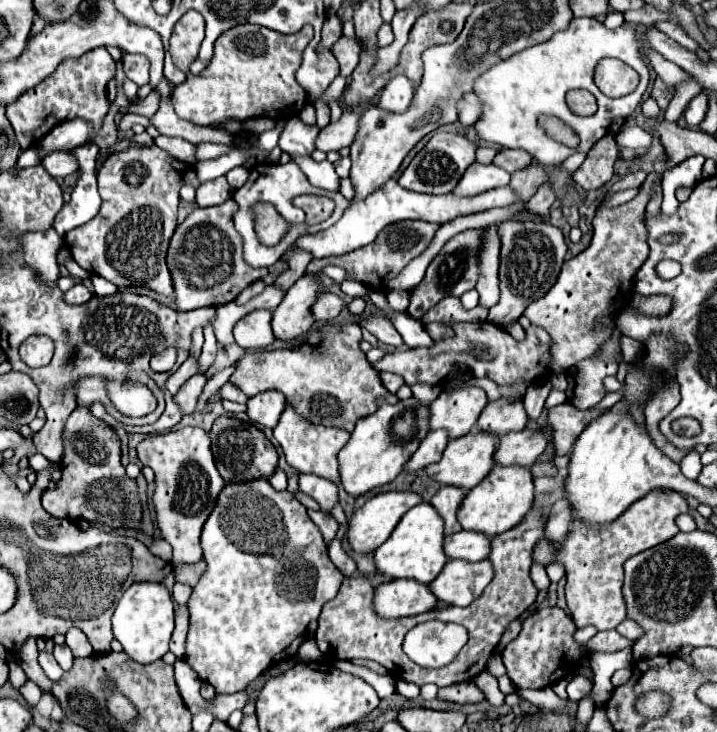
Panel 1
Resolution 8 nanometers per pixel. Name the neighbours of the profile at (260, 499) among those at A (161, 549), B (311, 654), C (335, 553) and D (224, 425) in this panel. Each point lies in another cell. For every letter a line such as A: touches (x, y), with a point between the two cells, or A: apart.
A: apart
B: touches (300, 645)
C: touches (332, 561)
D: touches (248, 480)

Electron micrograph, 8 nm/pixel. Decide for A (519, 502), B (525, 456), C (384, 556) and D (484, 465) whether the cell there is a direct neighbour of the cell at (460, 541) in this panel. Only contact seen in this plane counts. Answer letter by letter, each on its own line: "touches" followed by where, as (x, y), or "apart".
A: touches (477, 532)
B: apart
C: touches (442, 548)
D: apart

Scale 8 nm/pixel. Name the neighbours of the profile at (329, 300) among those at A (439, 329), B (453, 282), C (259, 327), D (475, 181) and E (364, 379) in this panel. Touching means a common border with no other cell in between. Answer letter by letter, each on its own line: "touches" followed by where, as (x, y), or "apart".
A: apart
B: apart
C: apart
D: apart
E: touches (328, 323)

